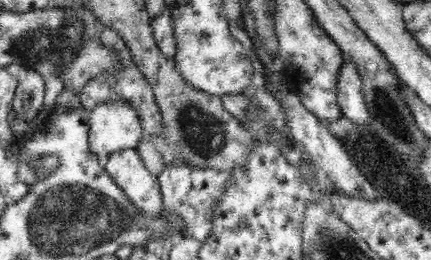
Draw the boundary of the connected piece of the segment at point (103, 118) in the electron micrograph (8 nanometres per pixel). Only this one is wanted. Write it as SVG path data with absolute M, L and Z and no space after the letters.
M106 102L90 112L89 149L105 165L111 154L136 149L145 136L142 130L129 102Z

